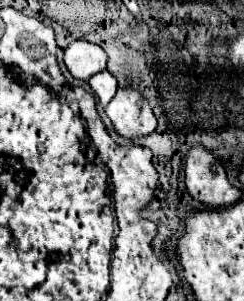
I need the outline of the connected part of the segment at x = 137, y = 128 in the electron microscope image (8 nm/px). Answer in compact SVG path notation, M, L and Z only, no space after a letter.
M131 86L119 88L115 98L107 106L103 106L103 110L113 122L115 130L125 138L147 136L157 128L157 120L147 100Z

